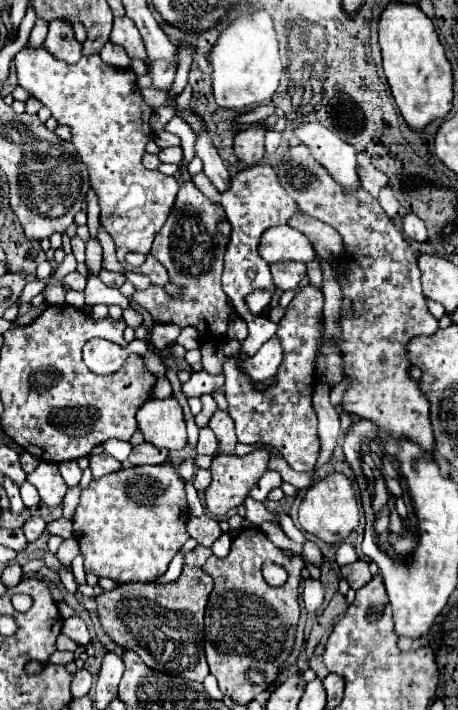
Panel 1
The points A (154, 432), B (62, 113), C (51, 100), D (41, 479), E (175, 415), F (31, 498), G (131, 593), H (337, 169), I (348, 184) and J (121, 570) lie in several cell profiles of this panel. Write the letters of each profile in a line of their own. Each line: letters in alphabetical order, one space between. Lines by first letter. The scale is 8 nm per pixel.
A E
B C
D
F
G
H I
J

